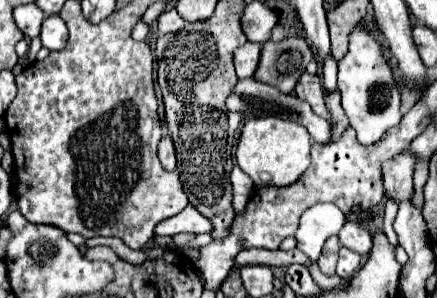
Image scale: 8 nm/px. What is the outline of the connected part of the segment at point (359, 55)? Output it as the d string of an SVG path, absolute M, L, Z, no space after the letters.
M359 22L349 34L349 50L339 62L337 86L343 96L343 110L351 122L351 128L355 128L361 144L375 144L383 136L383 132L387 132L387 128L399 124L401 90L395 82L391 66L381 52L379 42L375 40L373 32L365 28L363 22Z

